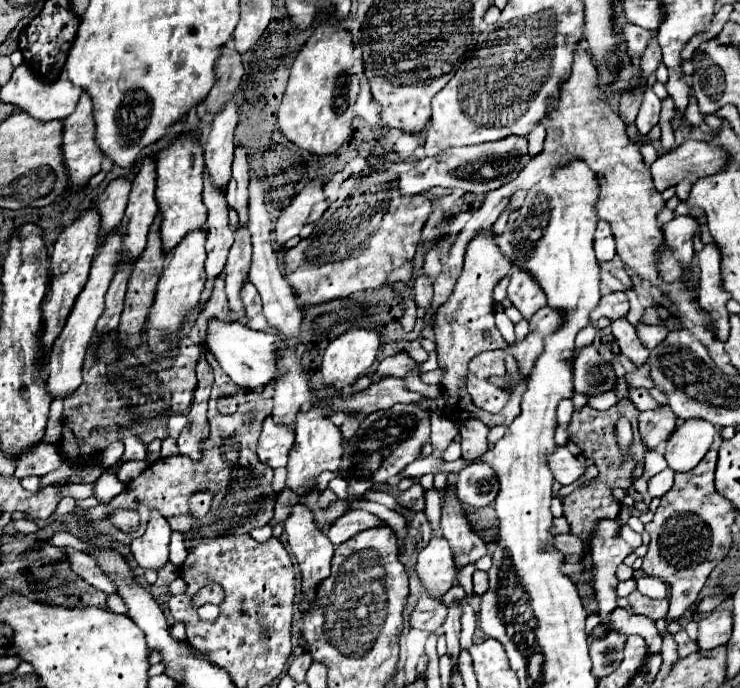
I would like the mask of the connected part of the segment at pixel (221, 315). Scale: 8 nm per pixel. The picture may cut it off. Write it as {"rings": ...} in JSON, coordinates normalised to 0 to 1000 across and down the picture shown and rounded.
{"rings":[[[303,397],[292,403],[289,408],[289,420],[286,420],[286,429],[284,435],[278,438],[278,443],[273,446],[265,469],[268,469],[268,478],[270,478],[270,490],[276,493],[276,475],[278,475],[278,467],[284,461],[295,461],[295,464],[308,464],[308,435],[305,435],[305,423],[303,423]]]}

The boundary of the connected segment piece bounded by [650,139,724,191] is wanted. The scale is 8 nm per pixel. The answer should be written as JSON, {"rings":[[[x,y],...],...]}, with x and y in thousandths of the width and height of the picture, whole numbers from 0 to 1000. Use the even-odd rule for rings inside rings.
{"rings":[[[924,205],[916,217],[892,225],[878,249],[884,260],[884,272],[897,278],[900,272],[914,269],[924,257],[946,257],[959,254],[962,249],[973,249],[973,237],[978,237],[978,225],[968,219],[968,214],[957,214],[951,205]]]}

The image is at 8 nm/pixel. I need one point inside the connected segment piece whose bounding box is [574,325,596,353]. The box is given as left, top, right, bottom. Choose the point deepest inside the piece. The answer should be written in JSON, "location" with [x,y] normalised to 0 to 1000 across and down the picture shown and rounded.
{"location":[792,488]}

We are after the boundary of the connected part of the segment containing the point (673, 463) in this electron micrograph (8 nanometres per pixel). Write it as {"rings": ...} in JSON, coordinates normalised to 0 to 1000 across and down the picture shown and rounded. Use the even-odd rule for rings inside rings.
{"rings":[[[951,609],[922,612],[900,641],[900,670],[911,685],[932,685],[965,644],[968,624]]]}

